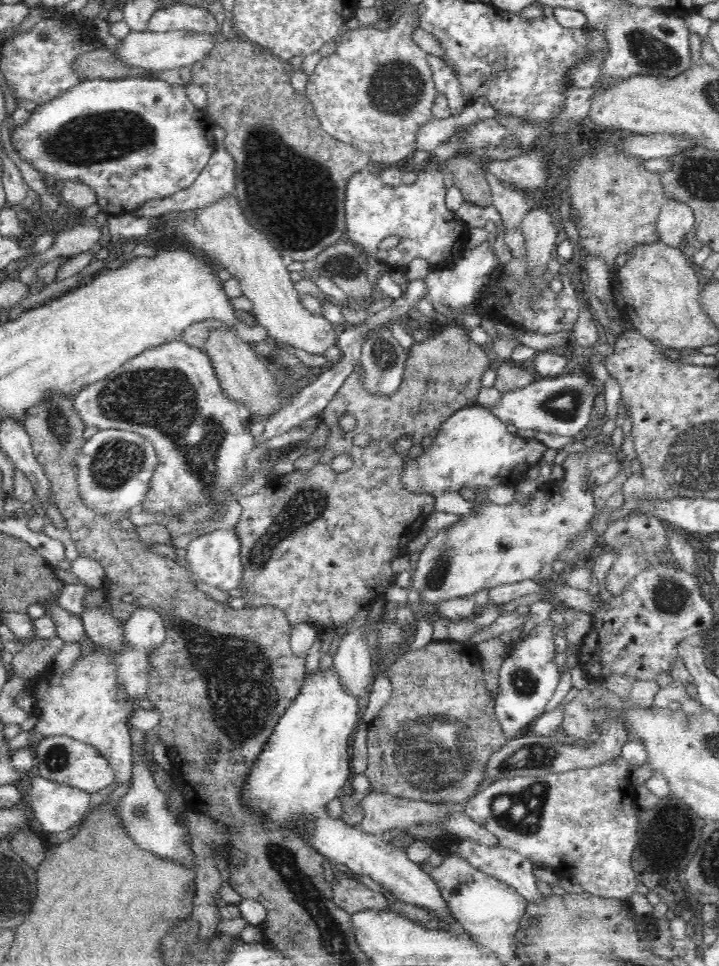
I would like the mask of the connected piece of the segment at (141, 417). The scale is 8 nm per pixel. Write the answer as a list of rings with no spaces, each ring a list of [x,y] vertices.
[[[184,340],[173,342],[168,342],[162,344],[161,346],[146,350],[143,354],[136,356],[134,359],[128,360],[128,363],[122,364],[118,371],[112,372],[109,376],[94,382],[94,384],[87,385],[84,390],[75,397],[74,405],[76,408],[76,413],[80,415],[84,424],[90,424],[90,426],[96,426],[96,428],[101,428],[106,430],[106,428],[119,428],[120,430],[128,430],[130,432],[137,432],[141,434],[144,438],[150,440],[152,445],[154,445],[154,450],[156,451],[156,456],[158,459],[158,465],[156,466],[152,480],[148,484],[148,492],[144,496],[144,500],[140,502],[138,510],[142,513],[158,513],[166,519],[171,519],[172,517],[177,517],[182,513],[185,513],[192,505],[208,505],[214,515],[216,515],[216,520],[219,517],[224,517],[228,508],[228,504],[239,498],[239,489],[244,486],[243,482],[245,480],[251,480],[252,473],[248,471],[248,459],[247,456],[249,452],[254,448],[253,436],[249,432],[246,432],[246,422],[238,417],[238,405],[236,402],[228,399],[225,393],[222,391],[220,381],[216,377],[216,372],[214,367],[212,367],[212,361],[210,357],[206,355],[206,350],[192,347],[188,345]]]

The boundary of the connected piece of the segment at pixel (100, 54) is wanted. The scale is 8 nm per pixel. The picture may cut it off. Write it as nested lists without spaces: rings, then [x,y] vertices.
[[[107,48],[90,50],[90,52],[76,56],[72,60],[72,69],[82,80],[116,80],[128,76],[142,76],[142,74],[152,78],[153,74],[153,72],[124,65],[120,59],[114,59]]]

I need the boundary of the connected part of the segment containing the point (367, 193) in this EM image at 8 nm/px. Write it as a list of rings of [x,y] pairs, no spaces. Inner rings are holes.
[[[369,165],[348,178],[344,192],[345,231],[348,240],[362,246],[371,258],[402,272],[416,257],[428,260],[433,270],[452,266],[461,258],[464,241],[469,240],[467,233],[470,228],[446,207],[444,197],[447,189],[443,174],[431,167],[422,167],[417,173],[413,184],[392,187]],[[386,236],[400,236],[402,240],[396,248],[388,252],[382,251],[378,244]]]

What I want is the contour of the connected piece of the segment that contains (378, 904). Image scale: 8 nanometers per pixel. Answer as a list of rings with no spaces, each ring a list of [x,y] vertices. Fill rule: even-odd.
[[[337,878],[332,887],[333,901],[351,915],[365,910],[382,910],[388,906],[383,894],[373,892],[354,878]]]

